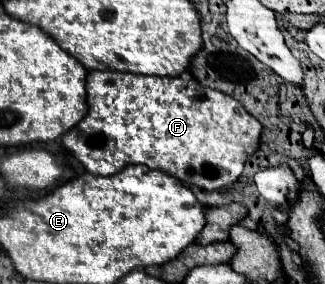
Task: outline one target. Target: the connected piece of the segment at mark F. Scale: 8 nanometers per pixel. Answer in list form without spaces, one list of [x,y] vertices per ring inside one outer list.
[[[90,70],[88,72],[88,114],[62,136],[62,144],[96,176],[112,176],[128,164],[146,164],[152,170],[164,170],[188,186],[202,190],[220,190],[234,184],[246,160],[258,150],[262,124],[250,116],[238,100],[206,88],[196,80],[184,78],[158,78],[138,76],[114,70]]]

